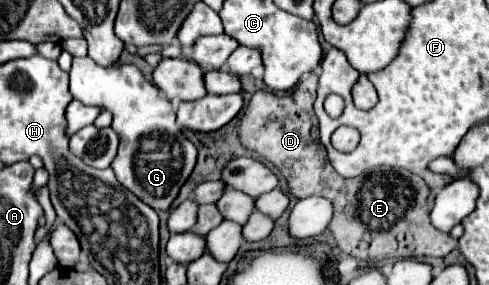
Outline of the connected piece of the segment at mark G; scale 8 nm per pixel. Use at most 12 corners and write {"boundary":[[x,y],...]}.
{"boundary":[[73,58],[71,94],[113,114],[121,186],[169,210],[197,162],[137,66]]}

